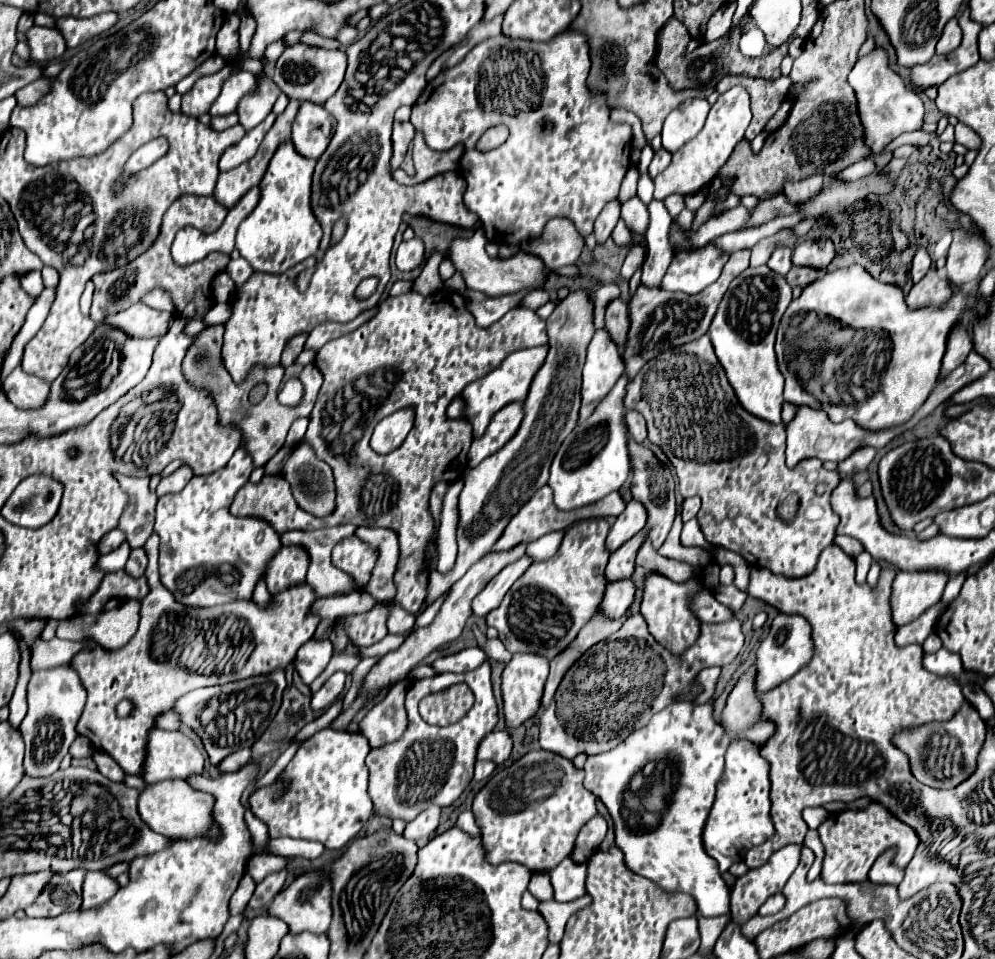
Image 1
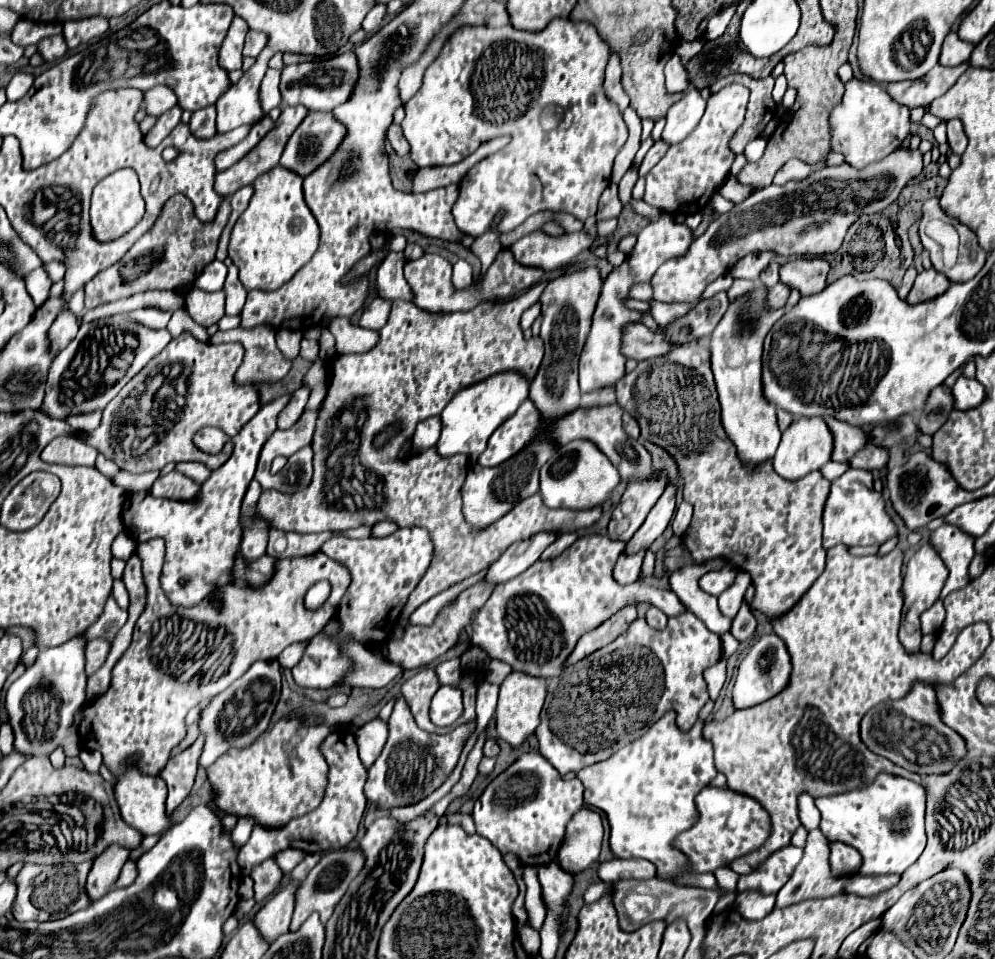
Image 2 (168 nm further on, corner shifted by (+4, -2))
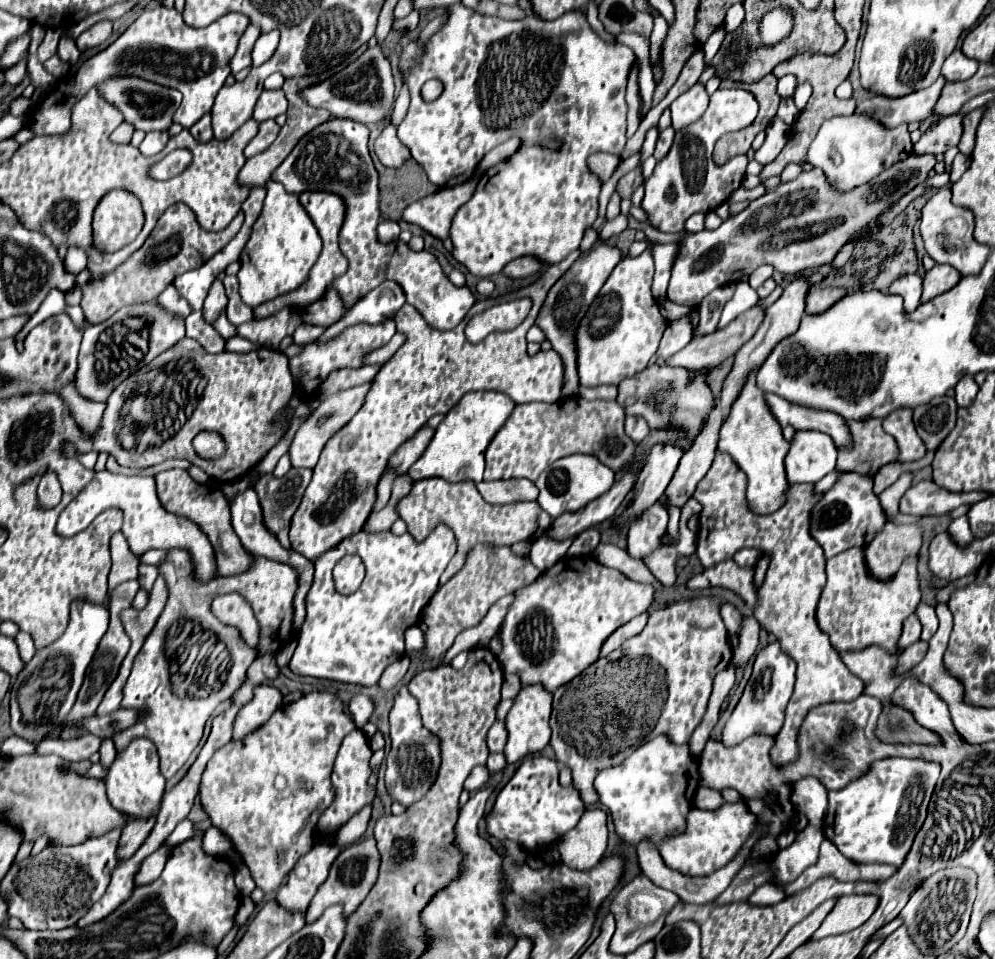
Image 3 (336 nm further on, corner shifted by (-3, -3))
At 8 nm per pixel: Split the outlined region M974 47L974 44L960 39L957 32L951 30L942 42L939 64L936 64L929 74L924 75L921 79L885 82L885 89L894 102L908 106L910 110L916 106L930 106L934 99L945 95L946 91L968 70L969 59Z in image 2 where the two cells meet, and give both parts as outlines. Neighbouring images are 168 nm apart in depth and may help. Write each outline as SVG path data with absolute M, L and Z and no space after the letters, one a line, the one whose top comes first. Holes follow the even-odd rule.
M951 30L942 42L939 64L958 66L962 62L969 61L974 47L974 44L960 39L957 32Z
M969 61L962 62L958 66L936 64L929 74L921 79L885 82L884 86L894 102L908 106L910 110L916 106L926 107L937 97L945 95L968 67Z

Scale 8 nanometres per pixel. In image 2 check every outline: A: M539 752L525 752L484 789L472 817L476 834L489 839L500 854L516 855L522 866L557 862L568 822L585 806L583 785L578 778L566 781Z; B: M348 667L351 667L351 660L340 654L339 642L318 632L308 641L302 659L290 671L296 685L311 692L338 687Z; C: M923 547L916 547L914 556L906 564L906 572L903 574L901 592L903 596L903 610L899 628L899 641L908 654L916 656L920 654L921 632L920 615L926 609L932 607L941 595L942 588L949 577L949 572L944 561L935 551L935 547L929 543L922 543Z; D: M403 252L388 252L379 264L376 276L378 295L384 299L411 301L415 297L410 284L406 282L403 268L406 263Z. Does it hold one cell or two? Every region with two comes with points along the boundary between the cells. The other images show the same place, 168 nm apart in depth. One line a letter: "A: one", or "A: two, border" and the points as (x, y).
A: one
B: one
C: one
D: one

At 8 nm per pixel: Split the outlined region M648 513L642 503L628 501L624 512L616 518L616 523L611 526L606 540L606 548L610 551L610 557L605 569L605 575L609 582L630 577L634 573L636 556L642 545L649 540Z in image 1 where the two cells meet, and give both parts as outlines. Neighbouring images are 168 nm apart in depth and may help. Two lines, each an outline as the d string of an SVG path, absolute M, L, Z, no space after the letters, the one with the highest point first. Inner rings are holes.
M636 500L628 501L624 512L616 518L616 523L611 526L607 536L606 548L610 554L617 551L640 530L645 529L646 522L648 522L646 507Z
M649 528L640 530L634 537L630 538L610 554L605 575L609 582L630 577L634 573L636 556L642 545L649 540Z

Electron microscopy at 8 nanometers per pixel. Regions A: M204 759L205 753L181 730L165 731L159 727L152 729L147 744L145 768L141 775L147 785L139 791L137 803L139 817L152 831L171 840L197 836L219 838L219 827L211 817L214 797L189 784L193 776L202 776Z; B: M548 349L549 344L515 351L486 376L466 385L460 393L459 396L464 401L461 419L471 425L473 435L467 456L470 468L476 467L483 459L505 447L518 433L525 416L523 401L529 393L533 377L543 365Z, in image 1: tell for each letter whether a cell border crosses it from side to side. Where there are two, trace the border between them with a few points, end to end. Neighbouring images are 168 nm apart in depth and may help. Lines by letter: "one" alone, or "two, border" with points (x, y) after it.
A: two, border (188, 782), (173, 778), (147, 784)
B: two, border (522, 402), (515, 401), (503, 407), (492, 417), (483, 434), (473, 440)

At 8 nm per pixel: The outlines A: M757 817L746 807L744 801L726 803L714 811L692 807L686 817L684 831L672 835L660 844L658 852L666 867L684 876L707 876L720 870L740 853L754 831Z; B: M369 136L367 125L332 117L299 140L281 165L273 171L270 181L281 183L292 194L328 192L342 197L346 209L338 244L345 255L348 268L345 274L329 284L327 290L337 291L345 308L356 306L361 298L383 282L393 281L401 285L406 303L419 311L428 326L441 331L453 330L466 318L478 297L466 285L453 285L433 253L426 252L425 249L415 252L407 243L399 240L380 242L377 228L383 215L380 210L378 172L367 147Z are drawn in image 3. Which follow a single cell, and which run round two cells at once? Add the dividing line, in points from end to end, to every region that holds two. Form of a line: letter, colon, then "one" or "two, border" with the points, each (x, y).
A: one
B: one

